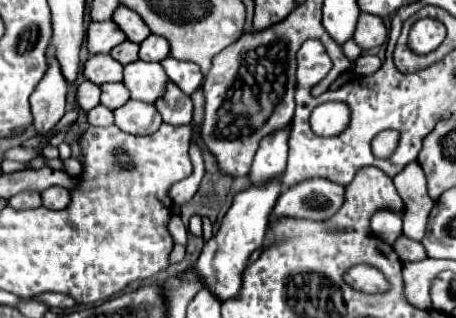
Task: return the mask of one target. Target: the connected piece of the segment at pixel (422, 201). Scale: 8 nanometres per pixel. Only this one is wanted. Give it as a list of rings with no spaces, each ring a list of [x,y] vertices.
[[[418,162],[408,164],[394,176],[394,186],[404,202],[403,233],[416,242],[422,242],[428,230],[428,216],[432,200],[426,192],[426,176]]]

